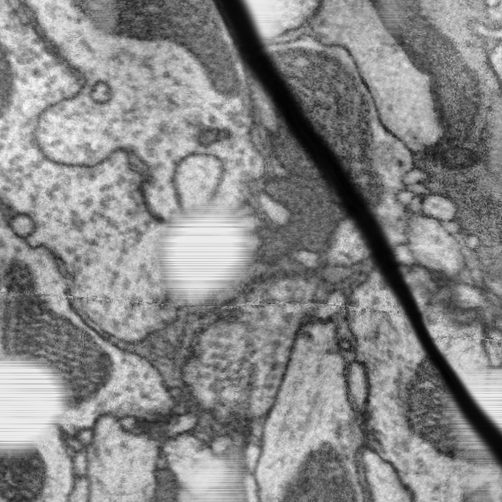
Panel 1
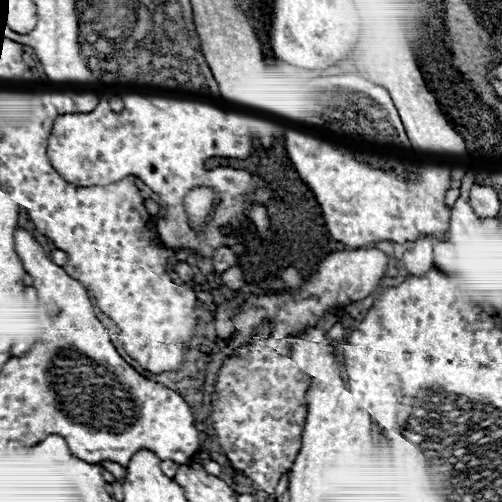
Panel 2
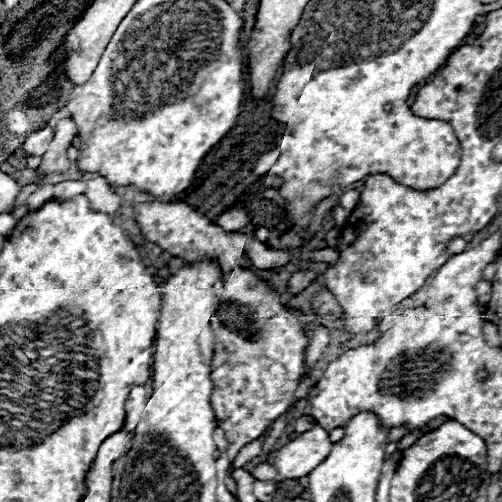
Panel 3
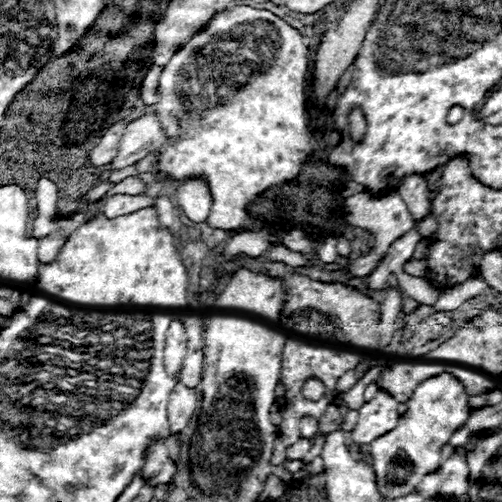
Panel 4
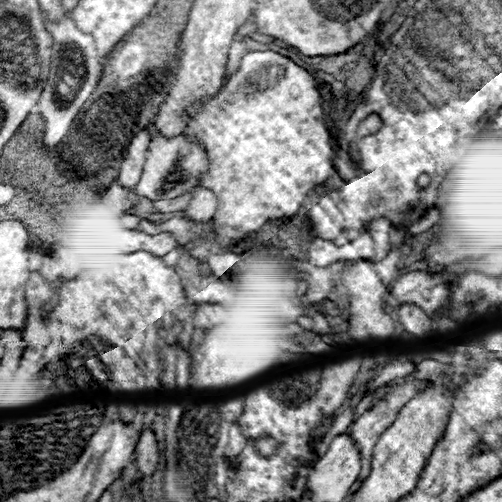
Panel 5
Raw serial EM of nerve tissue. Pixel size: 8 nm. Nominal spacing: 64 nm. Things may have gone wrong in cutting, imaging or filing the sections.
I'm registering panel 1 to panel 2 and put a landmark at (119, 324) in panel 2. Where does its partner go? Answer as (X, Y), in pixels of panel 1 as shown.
(83, 285)

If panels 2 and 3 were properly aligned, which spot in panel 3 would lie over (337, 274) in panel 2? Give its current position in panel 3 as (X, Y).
(173, 223)

